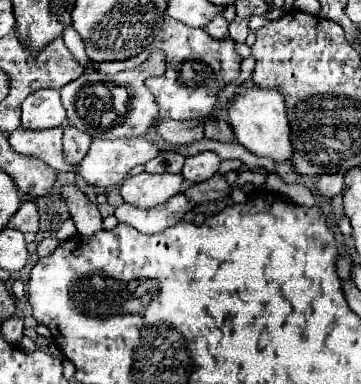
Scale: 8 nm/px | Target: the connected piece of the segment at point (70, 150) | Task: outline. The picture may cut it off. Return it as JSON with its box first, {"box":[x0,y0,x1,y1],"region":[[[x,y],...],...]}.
{"box":[63,125,93,163],"region":[[[67,125],[65,131],[63,131],[63,147],[65,147],[65,157],[69,163],[79,163],[89,147],[91,147],[91,141],[93,137],[87,135],[85,131],[79,131],[77,127],[71,127]]]}

